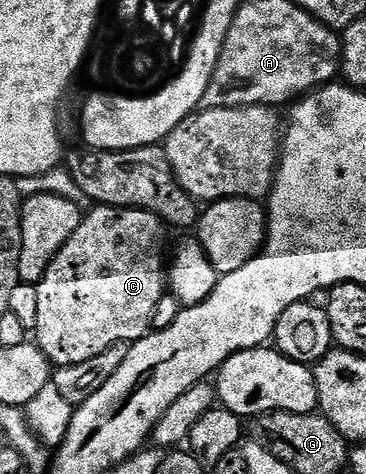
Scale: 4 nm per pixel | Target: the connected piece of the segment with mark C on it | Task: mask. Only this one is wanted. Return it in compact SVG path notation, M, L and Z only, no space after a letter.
M94 206L91 209L79 224L77 221L73 225L66 244L54 253L54 261L36 285L38 309L32 336L39 351L58 368L88 362L88 358L96 358L109 348L141 340L151 331L154 312L164 297L162 251L166 248L167 229L162 221L138 208Z

